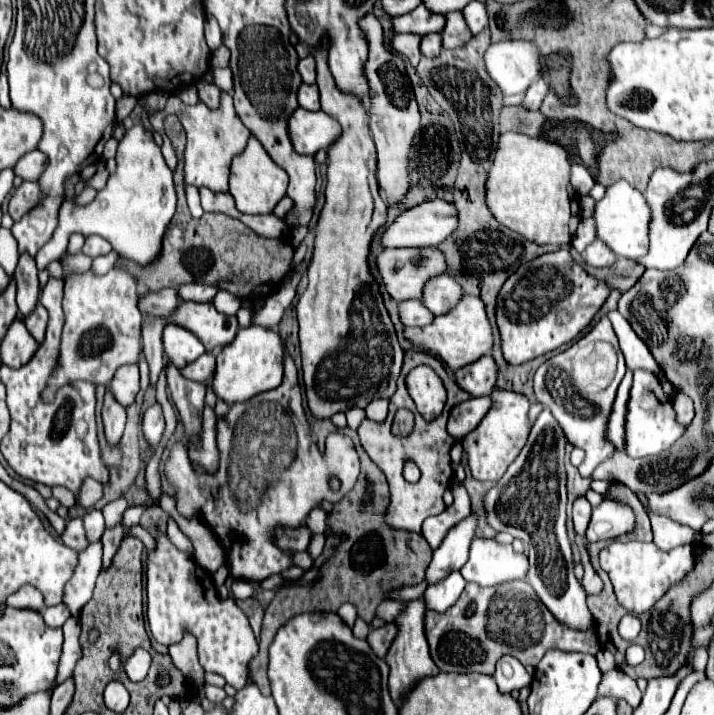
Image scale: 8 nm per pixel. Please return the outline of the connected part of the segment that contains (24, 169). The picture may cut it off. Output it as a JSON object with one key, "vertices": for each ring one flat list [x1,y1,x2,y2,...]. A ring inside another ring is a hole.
{"vertices":[[32,150,26,156,22,156,22,160,18,160,18,164,14,164,12,170,22,180,38,180,40,174,44,172,44,166,46,166,46,156,40,150]]}

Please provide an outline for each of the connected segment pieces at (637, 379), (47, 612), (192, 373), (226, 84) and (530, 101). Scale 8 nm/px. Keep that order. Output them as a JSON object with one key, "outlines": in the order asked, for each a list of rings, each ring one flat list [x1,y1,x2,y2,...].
{"outlines":[[[636,370,626,412,626,454,632,458,658,456,660,452,668,450,684,432,686,426,680,426,676,422,672,402,664,394,658,378,652,372]],[[58,604,58,606,48,606,42,610,42,616,44,616,44,622,50,626,50,628,60,628,68,618,70,618,70,612,66,610,64,604]],[[202,354,198,360,190,362,186,368,180,368,180,372,188,380,208,382,210,384,210,380,214,376,214,364,216,364,216,358,212,354]],[[230,67,222,70,220,68,212,68,213,82,221,91,231,93,233,90,233,75]],[[540,78,540,80,536,80,536,82,526,90,524,100,522,100,520,106,526,108,526,110,538,110,546,94,548,94,548,84,546,84,544,78]]]}

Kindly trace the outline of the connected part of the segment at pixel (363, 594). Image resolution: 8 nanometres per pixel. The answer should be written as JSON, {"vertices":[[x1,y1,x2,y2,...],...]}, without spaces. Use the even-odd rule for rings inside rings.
{"vertices":[[316,420,312,426,314,432,320,432,320,436,328,436,328,432,340,430,342,434,350,436,356,444,362,470,358,476,356,486,338,502,334,504,332,512,328,514,328,532,344,532,344,540,336,548,334,556,326,560,320,566,318,578,310,584,302,586,282,586,272,602,266,608,262,634,260,634,260,650,254,660,250,660,250,678,260,688,264,696,270,696,270,684,268,684,268,646,276,634,276,630,290,620,296,614,302,612,336,612,340,604,350,602,358,608,358,616,364,618,368,624,376,616,378,604,386,598,390,590,402,584,418,584,424,580,424,570,430,564,432,550,426,542,426,538,418,532,406,532,398,528,390,528,384,520,386,508,390,504,388,494,388,482,384,472,370,460,366,450,360,446,356,430,350,428,336,428,330,420]]}

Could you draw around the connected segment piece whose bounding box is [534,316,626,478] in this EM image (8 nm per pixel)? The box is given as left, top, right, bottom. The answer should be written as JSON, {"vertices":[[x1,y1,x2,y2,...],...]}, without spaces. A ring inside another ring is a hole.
{"vertices":[[602,316,594,326,592,326,592,330,588,332,588,334,584,334,580,340,576,340,566,352,560,352,560,354,556,354,554,358,550,358,550,360,546,360,544,364,540,364,538,366,538,370,536,370,536,376,534,376,534,392,536,392,536,398,538,398,538,402,542,402,546,408,550,408,552,410,552,414,556,416,556,420,560,422,560,426,562,426,562,430,566,432,566,436,568,436,568,440,574,444,574,446,578,446,578,448,582,448,584,450,584,460,582,460,582,464,578,466,578,470,580,470,580,474,584,476,584,478,588,478,588,476,592,476,592,472,594,472,594,468,600,464,600,462,604,462,612,452,614,452,614,446,610,444,610,442,606,442,606,422,608,422,608,416,610,416,610,410,612,410,612,402,614,402,614,396,616,396,616,388,618,388,618,384,620,384,620,380,622,380,622,376,624,376,624,362,622,362,622,356,618,354,618,372,616,372,616,376,614,376,614,382,608,386,608,388,604,388,604,390,600,390,600,392,586,392,586,390,576,390,574,388,574,382,572,382,572,364,570,364,570,360,572,360,572,356,576,354,576,350,580,348,580,346,584,346,584,344,588,344,588,342,594,342,594,340,604,340,604,342,610,342,616,350,618,350,618,338,616,338,616,334,614,334,614,330,612,330,612,324,610,324,610,320,606,318,606,316]]}

